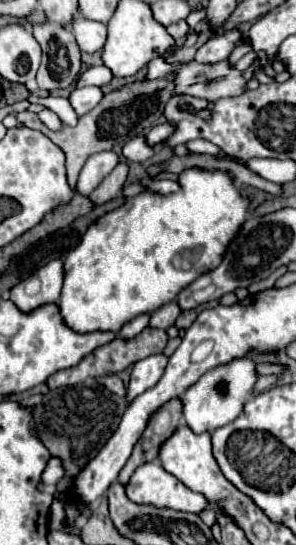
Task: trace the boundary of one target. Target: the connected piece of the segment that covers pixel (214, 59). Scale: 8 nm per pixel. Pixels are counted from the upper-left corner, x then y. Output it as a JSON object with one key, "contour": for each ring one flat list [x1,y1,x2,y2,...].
{"contour":[[228,33,224,37,214,37,208,39,198,51,196,51,196,61,200,63,218,63,222,59,228,59,232,49,236,45,236,35]]}

